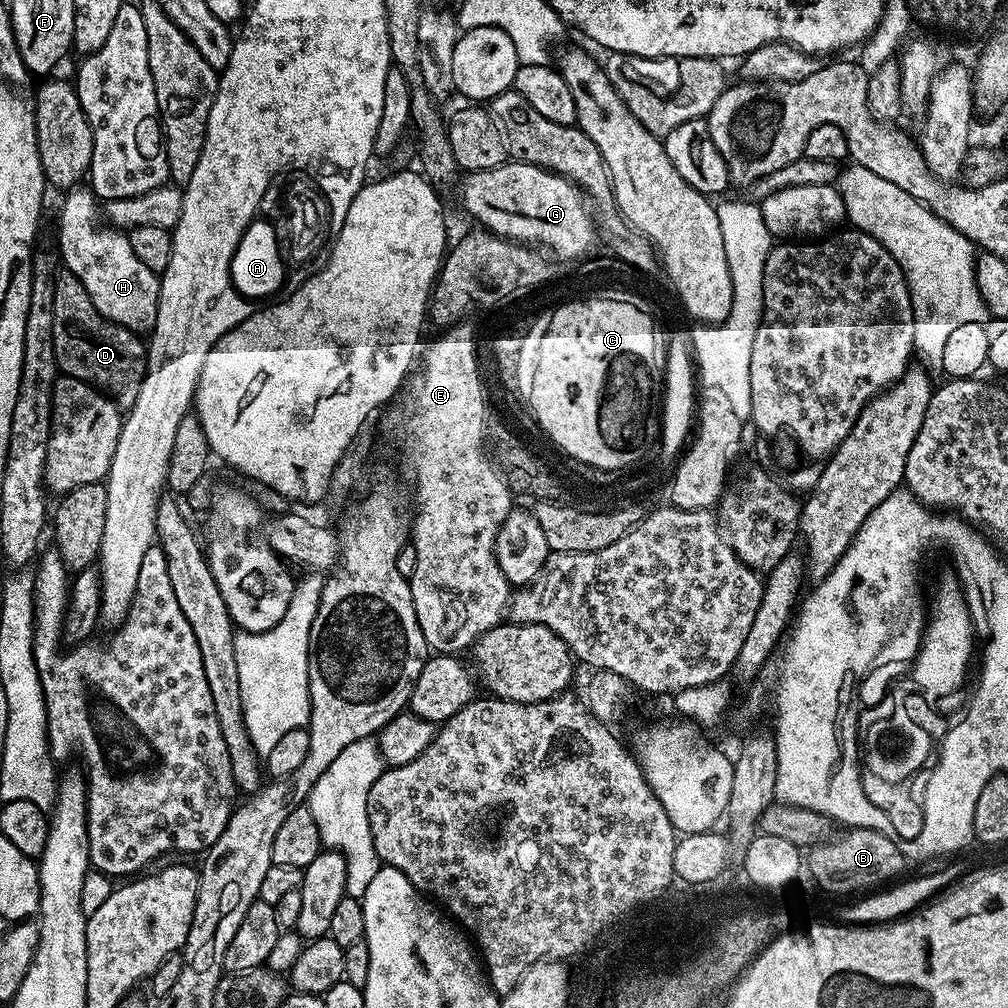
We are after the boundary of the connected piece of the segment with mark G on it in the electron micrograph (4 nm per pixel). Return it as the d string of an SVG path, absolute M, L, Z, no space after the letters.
M505 162L490 170L467 173L459 181L459 192L465 210L477 220L475 223L481 229L488 229L493 235L501 236L505 240L527 246L539 246L545 253L553 252L558 259L572 260L571 262L587 257L591 253L588 251L598 244L598 224L584 205L586 197L583 191L568 177L549 172L547 168L539 168L533 164Z

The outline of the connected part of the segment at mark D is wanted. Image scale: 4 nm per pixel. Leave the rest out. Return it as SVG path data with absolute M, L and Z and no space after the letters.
M60 270L54 282L54 358L63 375L99 388L127 410L144 380L146 344L137 333L107 320L86 294L80 279L70 271Z

